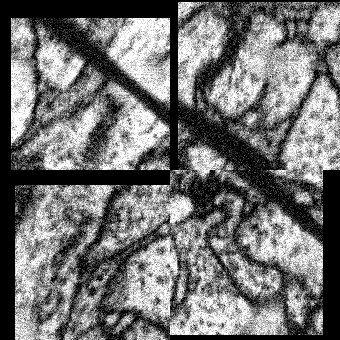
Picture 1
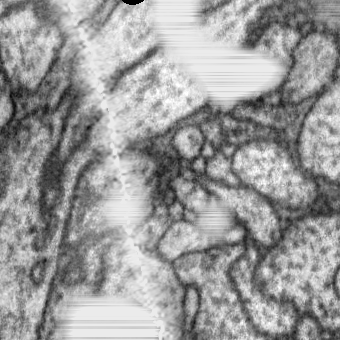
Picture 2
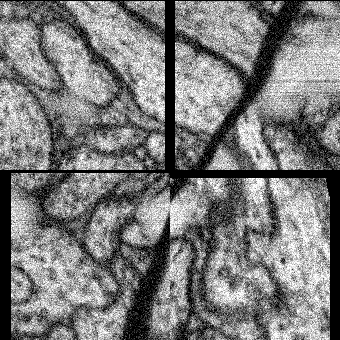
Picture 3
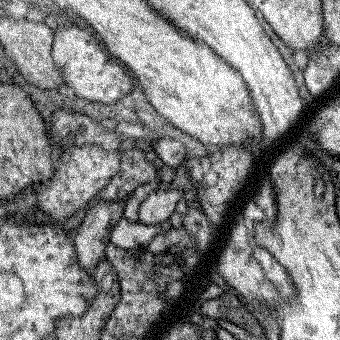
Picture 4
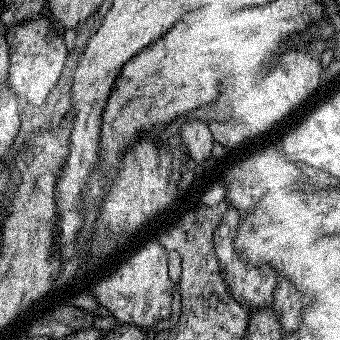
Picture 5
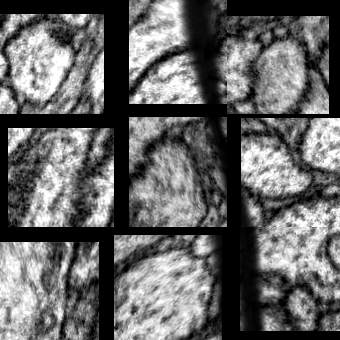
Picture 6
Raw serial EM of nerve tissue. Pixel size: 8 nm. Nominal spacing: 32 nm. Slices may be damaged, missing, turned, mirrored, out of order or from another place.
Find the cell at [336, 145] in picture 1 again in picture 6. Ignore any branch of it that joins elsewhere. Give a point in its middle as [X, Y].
[333, 143]

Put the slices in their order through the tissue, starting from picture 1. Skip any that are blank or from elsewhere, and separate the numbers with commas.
1, 6, 2, 5, 3, 4

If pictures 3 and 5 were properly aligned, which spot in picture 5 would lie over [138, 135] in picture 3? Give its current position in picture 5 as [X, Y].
[221, 131]

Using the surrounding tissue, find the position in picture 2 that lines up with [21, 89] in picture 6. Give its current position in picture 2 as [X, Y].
[12, 69]

